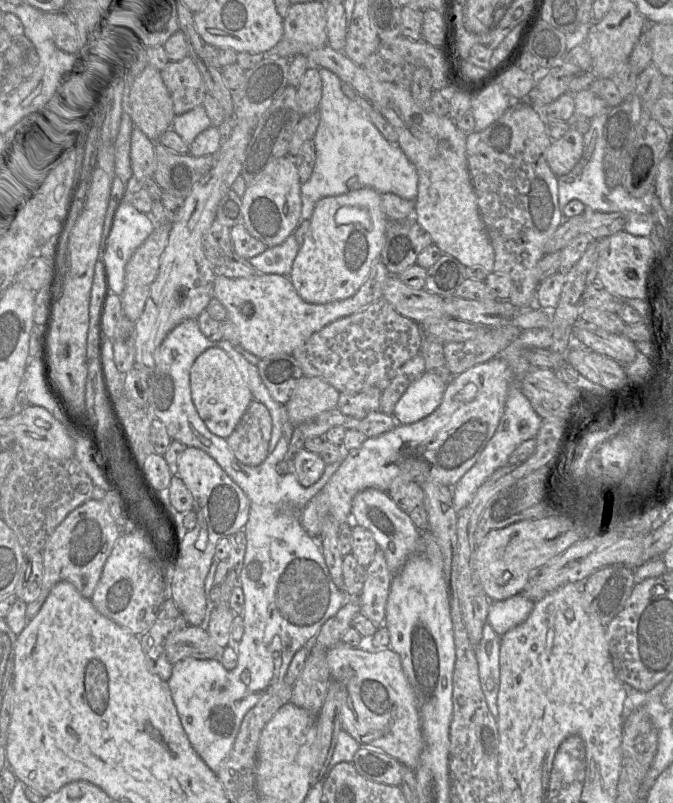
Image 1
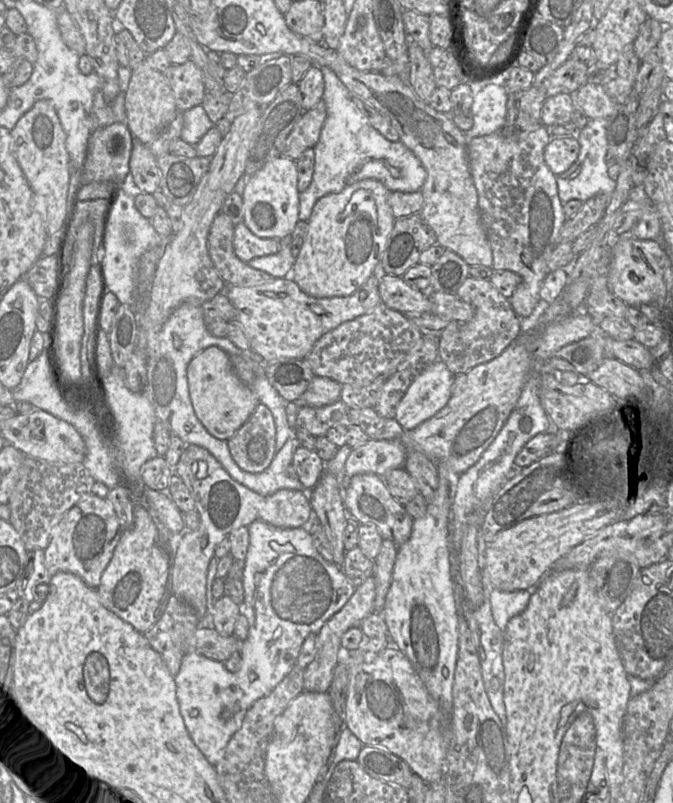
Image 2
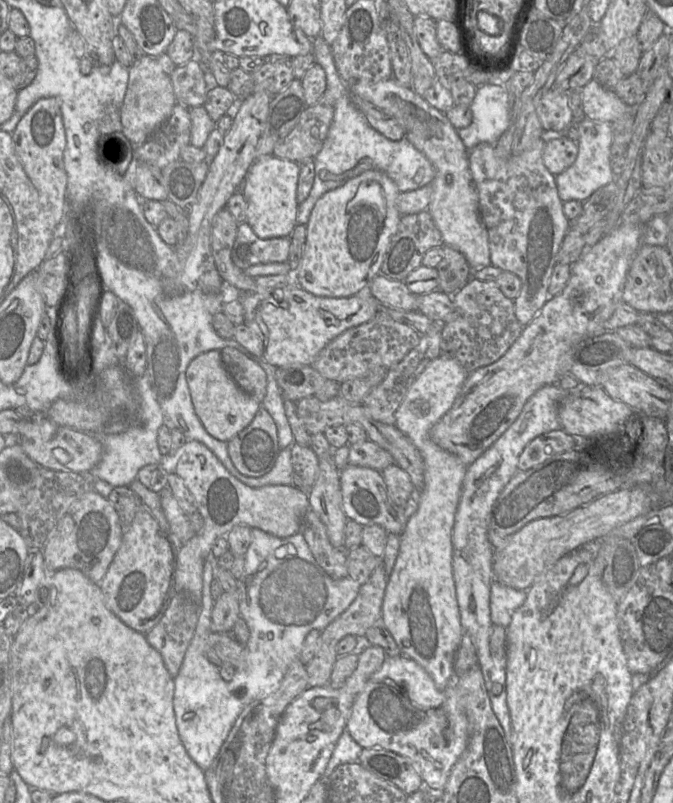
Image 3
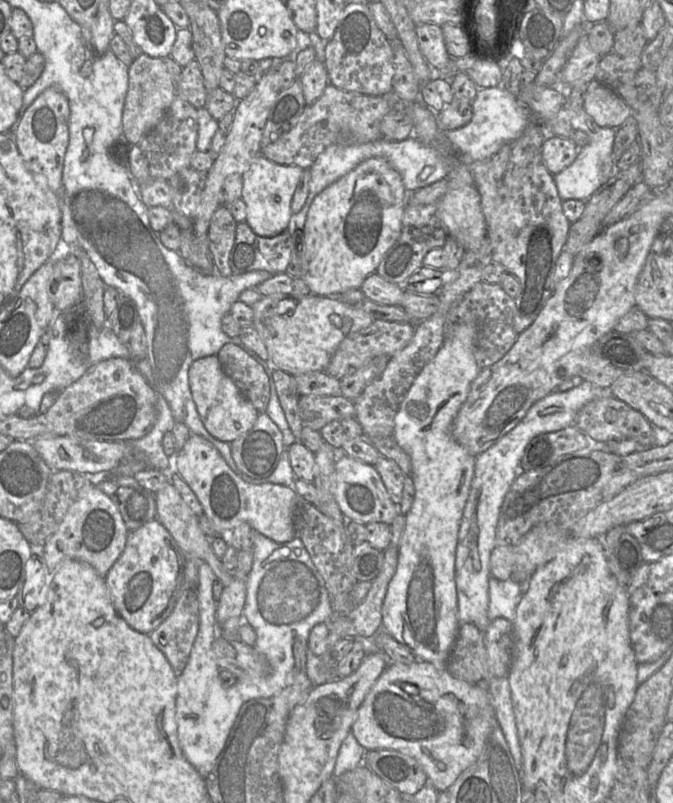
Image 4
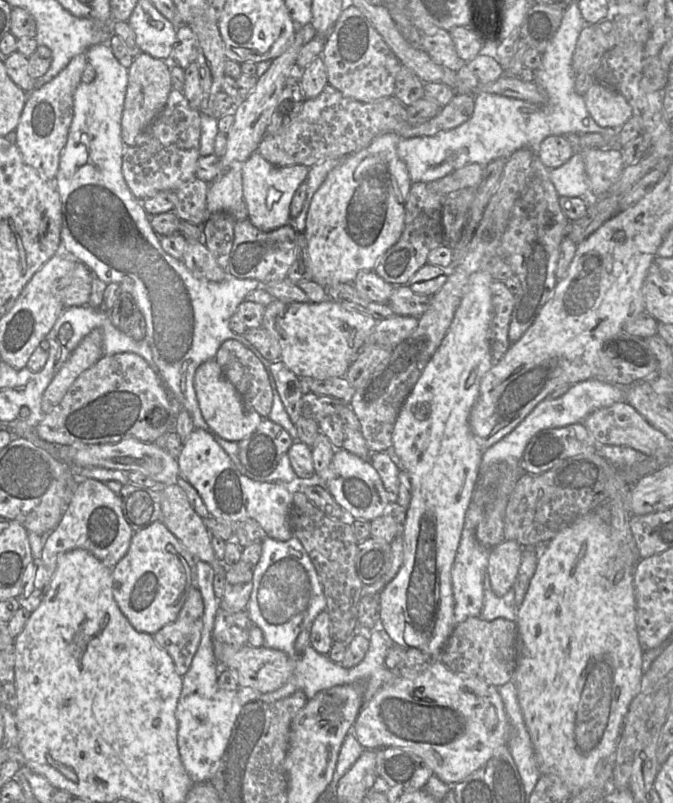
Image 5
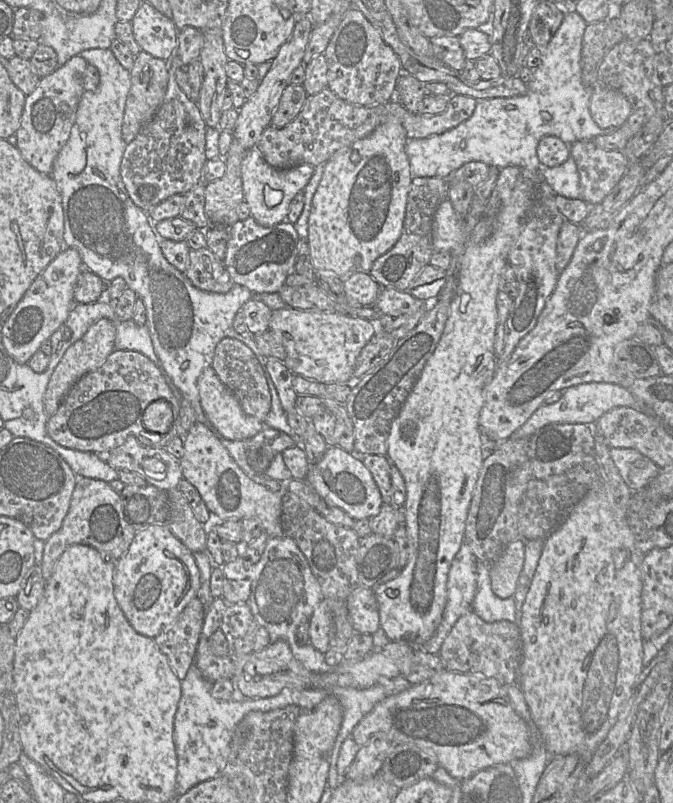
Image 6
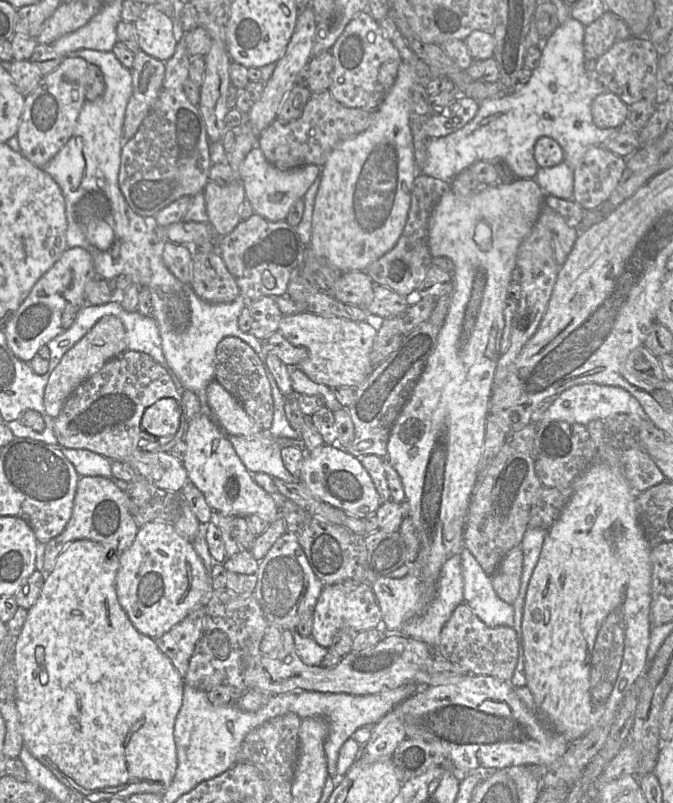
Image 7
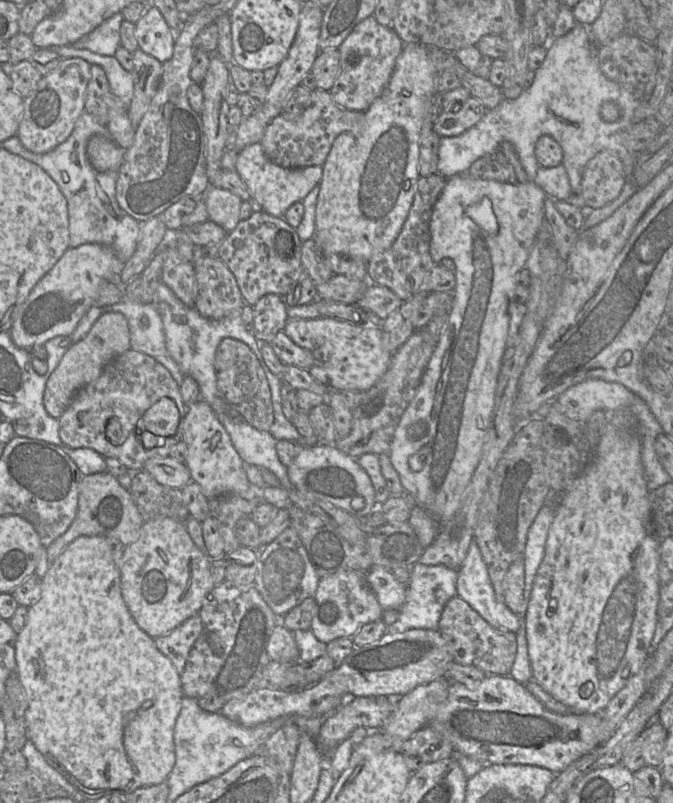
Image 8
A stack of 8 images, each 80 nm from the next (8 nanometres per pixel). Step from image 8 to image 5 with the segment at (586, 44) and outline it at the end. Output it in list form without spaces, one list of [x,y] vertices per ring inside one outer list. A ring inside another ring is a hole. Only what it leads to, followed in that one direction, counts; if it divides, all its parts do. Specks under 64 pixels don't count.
[[[577,1],[572,2],[563,13],[561,24],[551,43],[542,53],[542,61],[535,72],[534,82],[547,94],[547,102],[542,105],[533,104],[525,100],[509,98],[506,96],[476,92],[474,94],[474,111],[472,116],[460,126],[447,131],[440,131],[432,136],[418,136],[401,138],[397,145],[397,154],[405,163],[412,183],[430,183],[437,181],[454,170],[460,169],[470,163],[486,165],[497,158],[508,158],[520,148],[529,148],[537,154],[540,143],[550,135],[565,135],[575,133],[586,134],[587,131],[600,131],[600,126],[590,116],[584,97],[575,91],[575,72],[572,67],[572,57],[576,43],[583,28],[593,25],[582,17]]]

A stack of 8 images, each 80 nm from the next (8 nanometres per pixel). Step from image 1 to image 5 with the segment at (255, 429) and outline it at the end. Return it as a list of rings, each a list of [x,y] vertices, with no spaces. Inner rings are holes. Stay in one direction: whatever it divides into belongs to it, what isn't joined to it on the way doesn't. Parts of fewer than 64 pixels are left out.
[[[268,417],[263,418],[253,433],[238,442],[239,458],[249,472],[266,477],[293,443],[293,438],[282,426]]]

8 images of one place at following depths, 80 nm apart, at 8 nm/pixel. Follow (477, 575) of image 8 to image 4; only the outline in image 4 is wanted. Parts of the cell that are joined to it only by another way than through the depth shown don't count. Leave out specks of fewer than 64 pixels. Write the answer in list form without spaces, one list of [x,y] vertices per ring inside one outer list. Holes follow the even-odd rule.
[[[490,577],[488,594],[488,619],[505,618],[513,623],[517,605],[523,597],[522,584],[512,579],[501,581]]]

